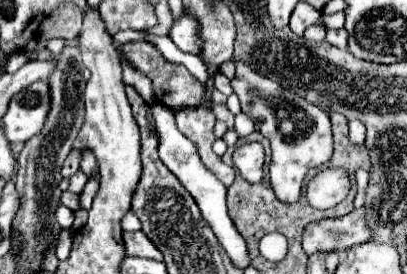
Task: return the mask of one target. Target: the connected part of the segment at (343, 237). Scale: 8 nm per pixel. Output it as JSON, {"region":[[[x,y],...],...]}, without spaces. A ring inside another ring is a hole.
{"region":[[[355,208],[341,218],[325,218],[311,222],[303,232],[305,254],[329,254],[331,250],[349,250],[355,244],[371,240],[371,230],[365,220],[365,208]]]}

